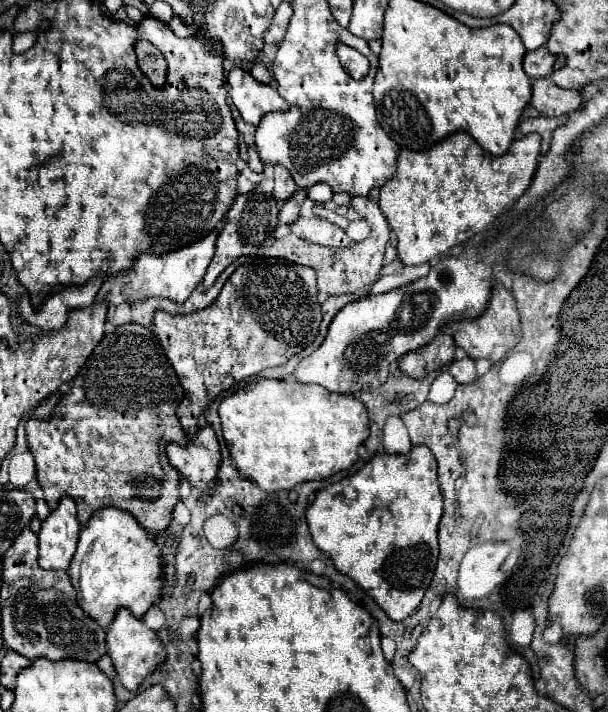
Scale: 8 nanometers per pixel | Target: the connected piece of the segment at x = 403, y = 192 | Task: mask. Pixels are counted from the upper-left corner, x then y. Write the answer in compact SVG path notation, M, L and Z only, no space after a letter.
M466 131L452 133L428 151L402 149L398 153L396 175L386 181L384 187L380 187L378 197L378 205L388 225L398 237L396 249L400 261L404 265L422 265L444 255L452 247L462 245L476 233L484 233L484 229L488 229L488 225L492 225L492 221L496 221L496 217L504 213L504 209L508 209L508 205L512 205L512 201L516 201L524 189L528 189L528 181L532 181L532 173L536 173L538 155L540 135L536 133L524 135L522 147L518 151L508 151L500 157L489 157Z

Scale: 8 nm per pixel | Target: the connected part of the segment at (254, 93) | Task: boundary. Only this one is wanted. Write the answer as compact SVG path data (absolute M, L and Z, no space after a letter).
M232 69L228 75L230 99L240 111L242 119L250 125L258 125L266 113L288 111L288 103L270 85L258 83L250 73L242 69Z

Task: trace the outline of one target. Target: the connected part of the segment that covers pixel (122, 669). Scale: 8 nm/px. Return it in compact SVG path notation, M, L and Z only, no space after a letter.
M120 609L108 629L106 635L106 643L108 643L108 655L114 661L118 679L122 681L122 685L130 691L138 689L140 683L146 679L146 675L150 675L160 663L166 661L166 649L160 641L160 637L156 635L156 631L152 631L150 627L144 625L142 619L136 619L128 609Z

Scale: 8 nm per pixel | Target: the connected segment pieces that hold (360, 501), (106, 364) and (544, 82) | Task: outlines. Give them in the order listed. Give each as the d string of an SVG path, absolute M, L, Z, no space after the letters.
M424 445L412 447L408 455L378 453L354 475L318 491L316 501L306 511L314 545L334 561L340 573L356 581L392 621L404 621L420 605L430 587L438 561L440 517L442 493L436 479L436 459Z
M136 323L120 325L98 343L72 383L70 393L64 395L50 421L30 419L26 423L28 449L36 461L38 483L44 489L46 503L50 509L56 509L60 497L70 495L78 505L80 525L86 525L96 509L110 505L128 511L152 533L164 531L172 521L176 503L180 501L180 475L166 457L166 445L186 445L188 437L176 417L176 407L184 399L184 389L164 357L162 345L148 327Z
M548 77L534 79L530 105L536 107L542 115L548 115L548 117L568 115L572 113L572 109L580 109L580 101L582 101L580 91L560 89Z

